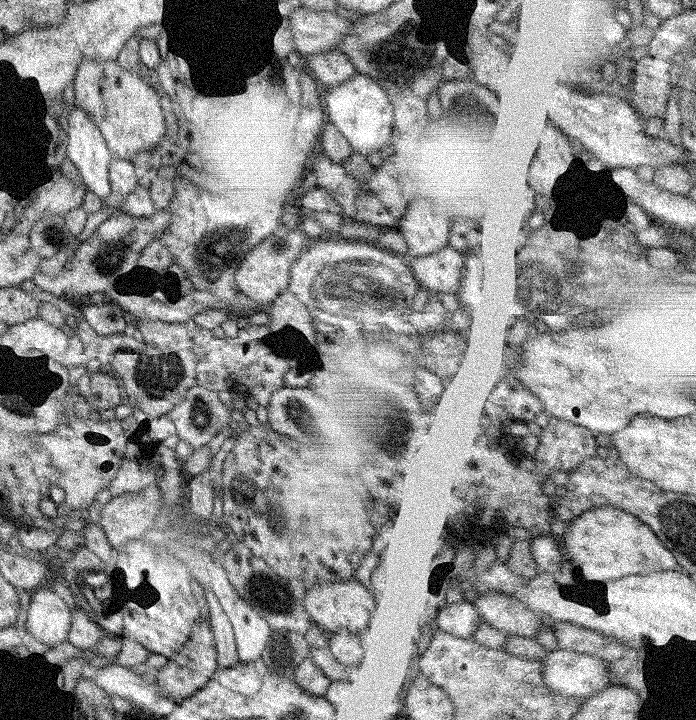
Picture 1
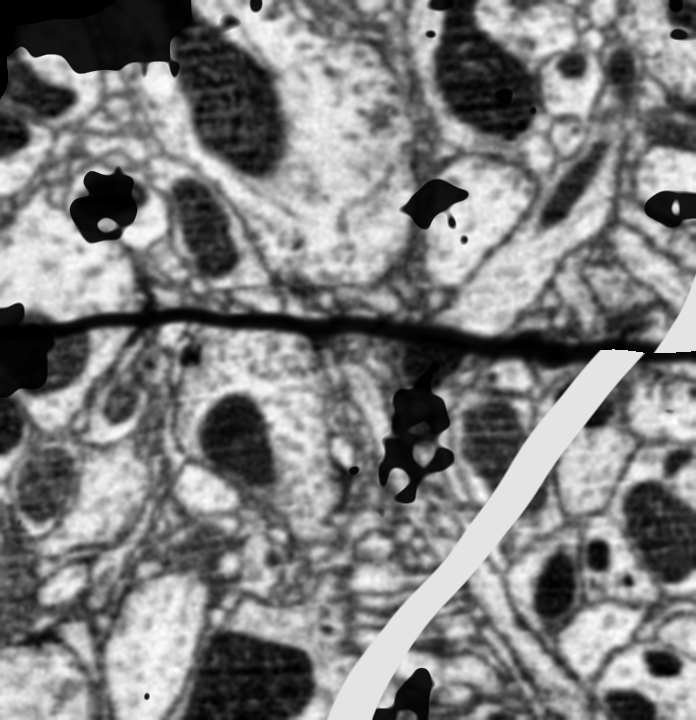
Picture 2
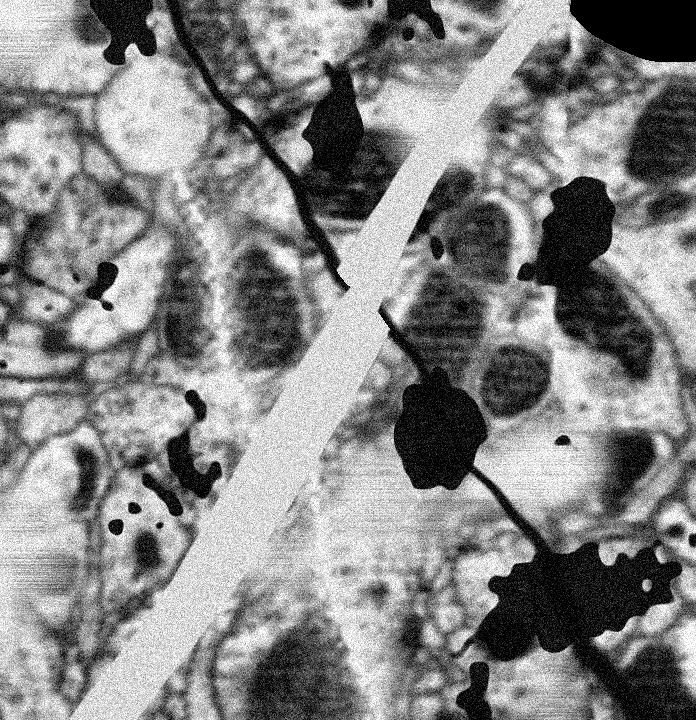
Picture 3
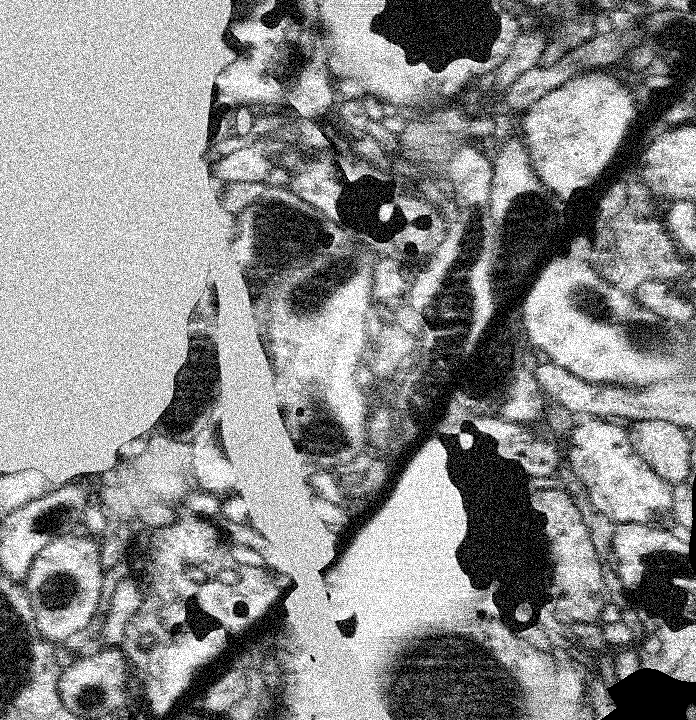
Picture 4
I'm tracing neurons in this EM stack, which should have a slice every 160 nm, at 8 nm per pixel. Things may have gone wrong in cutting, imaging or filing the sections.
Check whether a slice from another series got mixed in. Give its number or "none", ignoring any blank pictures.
1

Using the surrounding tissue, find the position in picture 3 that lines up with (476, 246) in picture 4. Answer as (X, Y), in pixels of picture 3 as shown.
(236, 210)

